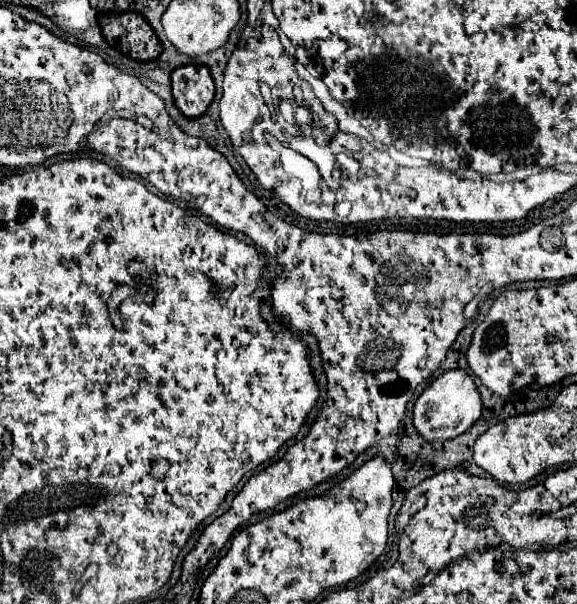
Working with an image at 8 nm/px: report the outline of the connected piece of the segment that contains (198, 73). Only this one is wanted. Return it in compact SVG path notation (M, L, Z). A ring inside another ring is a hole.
M188 64L176 68L172 72L172 94L176 108L184 116L202 116L214 100L214 80L208 66Z

